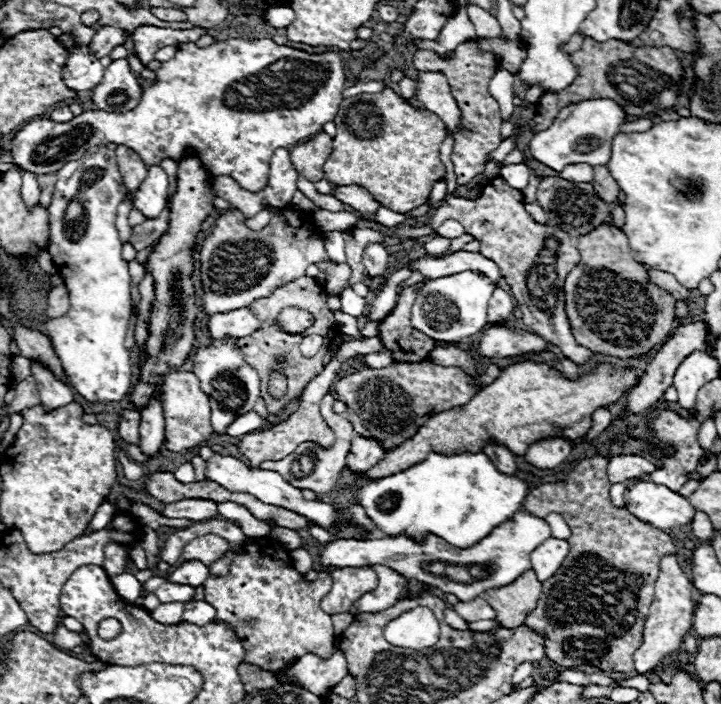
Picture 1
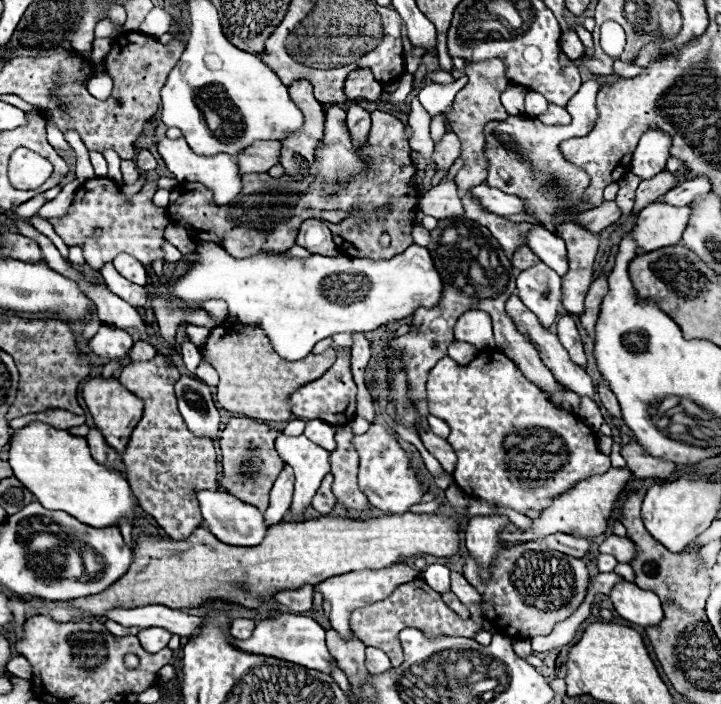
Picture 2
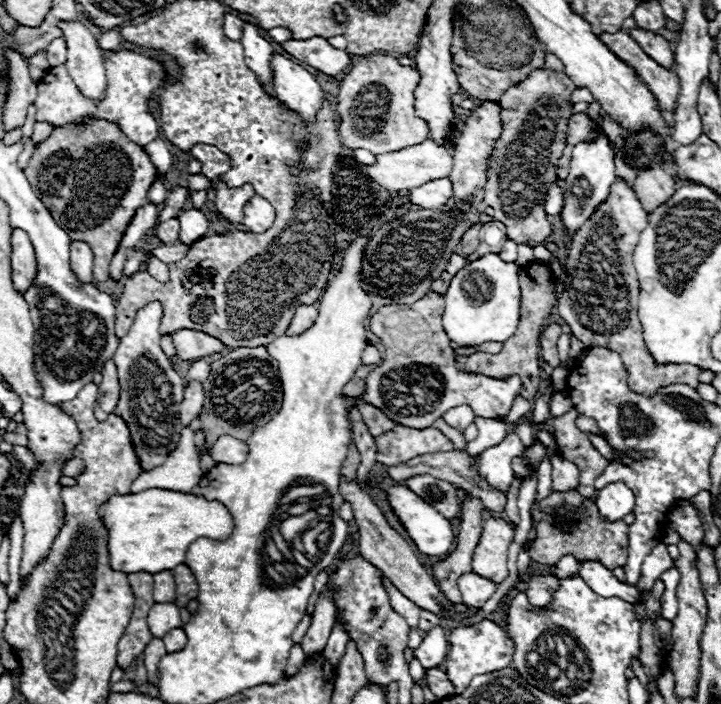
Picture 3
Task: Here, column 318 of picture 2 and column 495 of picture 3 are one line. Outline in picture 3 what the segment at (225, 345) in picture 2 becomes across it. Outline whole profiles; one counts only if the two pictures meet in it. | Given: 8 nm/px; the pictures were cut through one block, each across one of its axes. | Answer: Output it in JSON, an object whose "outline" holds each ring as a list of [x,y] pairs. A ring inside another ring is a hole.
{"outline":[[[526,264],[520,266],[520,288],[522,288],[522,320],[518,324],[518,330],[514,332],[514,338],[508,338],[502,352],[498,354],[486,354],[476,352],[470,356],[458,356],[458,368],[478,374],[488,374],[492,378],[508,378],[512,374],[522,376],[522,396],[534,398],[540,388],[540,344],[538,338],[544,330],[544,320],[550,316],[552,308],[556,306],[556,294],[558,286],[552,288],[552,276],[550,268],[544,264]]]}

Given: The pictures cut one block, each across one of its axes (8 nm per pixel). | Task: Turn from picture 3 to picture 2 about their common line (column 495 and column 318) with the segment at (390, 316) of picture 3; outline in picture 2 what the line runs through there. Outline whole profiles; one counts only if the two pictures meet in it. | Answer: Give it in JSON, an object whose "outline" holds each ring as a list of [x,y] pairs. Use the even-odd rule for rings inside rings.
{"outline":[[[336,348],[336,362],[334,362],[334,366],[322,378],[312,380],[312,382],[300,386],[298,390],[294,390],[288,396],[290,410],[298,418],[318,418],[318,420],[324,420],[324,422],[334,424],[334,426],[352,422],[354,416],[356,416],[356,382],[352,378],[350,358],[352,358],[350,350]]]}

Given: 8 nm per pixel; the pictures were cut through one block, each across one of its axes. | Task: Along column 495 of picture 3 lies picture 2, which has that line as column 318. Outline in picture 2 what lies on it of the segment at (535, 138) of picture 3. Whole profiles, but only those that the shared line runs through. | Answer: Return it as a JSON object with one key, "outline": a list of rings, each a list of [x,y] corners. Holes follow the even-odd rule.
{"outline":[[[328,106],[326,108],[326,130],[324,130],[324,138],[316,150],[316,160],[310,166],[310,176],[304,178],[302,182],[294,182],[290,176],[282,176],[282,178],[272,178],[266,172],[262,174],[244,174],[242,178],[242,192],[226,206],[214,206],[212,202],[212,192],[202,186],[202,184],[194,184],[194,190],[188,190],[184,194],[180,194],[180,184],[172,190],[170,194],[170,204],[168,204],[168,216],[172,220],[178,220],[186,226],[186,230],[190,232],[190,236],[196,240],[212,240],[222,244],[232,256],[236,258],[244,258],[250,254],[256,254],[258,250],[278,250],[278,252],[286,252],[288,248],[294,246],[294,236],[296,230],[300,228],[302,220],[300,218],[304,214],[304,208],[316,208],[316,210],[348,210],[352,208],[352,204],[360,204],[366,210],[366,216],[370,216],[370,220],[342,220],[338,224],[326,222],[324,224],[332,230],[332,234],[340,240],[350,242],[358,252],[348,252],[354,254],[358,258],[372,258],[372,260],[388,260],[394,258],[396,254],[402,254],[410,244],[412,244],[412,220],[410,220],[410,212],[418,206],[418,186],[412,184],[412,176],[416,174],[416,166],[410,160],[410,146],[408,140],[404,136],[404,124],[402,120],[398,120],[392,114],[386,112],[372,112],[372,130],[370,130],[370,140],[366,142],[368,146],[364,146],[364,154],[368,158],[368,170],[362,166],[362,160],[358,158],[358,150],[350,144],[350,134],[346,128],[346,120],[344,120],[344,110],[338,106]],[[390,202],[392,204],[392,212],[390,216],[382,222],[374,218],[374,210],[382,204]],[[382,234],[390,236],[390,246],[380,246],[380,236]]]}

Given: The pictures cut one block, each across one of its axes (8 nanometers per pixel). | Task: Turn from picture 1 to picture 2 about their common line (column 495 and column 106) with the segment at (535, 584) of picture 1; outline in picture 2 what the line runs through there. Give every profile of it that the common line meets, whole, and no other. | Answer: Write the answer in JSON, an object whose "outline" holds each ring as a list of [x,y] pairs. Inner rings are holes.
{"outline":[[[404,512],[398,516],[364,518],[364,520],[360,518],[354,520],[334,514],[334,516],[320,516],[304,522],[280,522],[268,528],[264,542],[258,546],[228,546],[220,542],[204,526],[200,526],[188,540],[170,540],[170,538],[140,534],[136,538],[134,560],[128,572],[104,592],[72,600],[72,606],[88,610],[98,618],[106,610],[112,610],[112,606],[136,608],[136,606],[160,602],[172,608],[194,608],[214,598],[236,602],[246,608],[258,608],[262,606],[264,598],[272,598],[276,590],[290,590],[292,586],[304,586],[304,584],[314,586],[324,578],[332,578],[344,572],[356,572],[364,568],[386,568],[400,560],[406,562],[410,558],[424,554],[452,556],[456,554],[456,550],[458,550],[458,518],[440,516],[440,514],[412,514],[412,512]]]}

